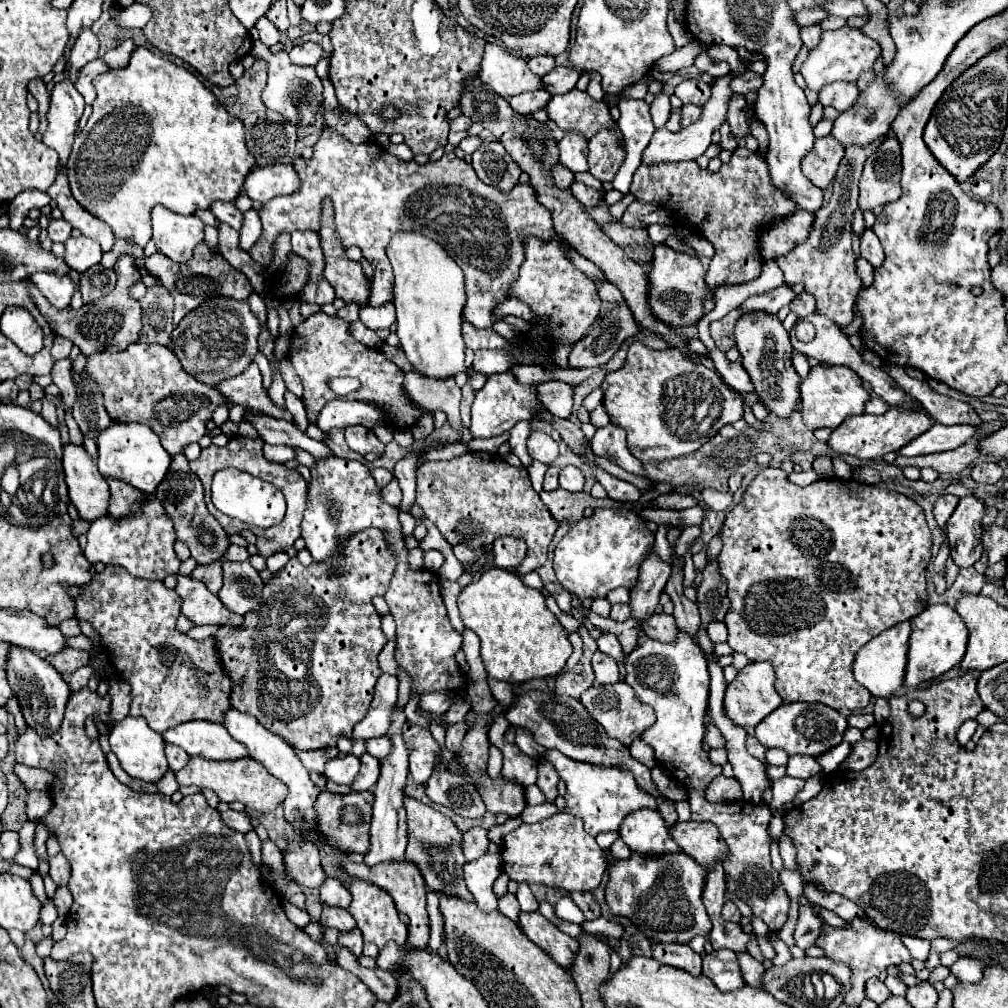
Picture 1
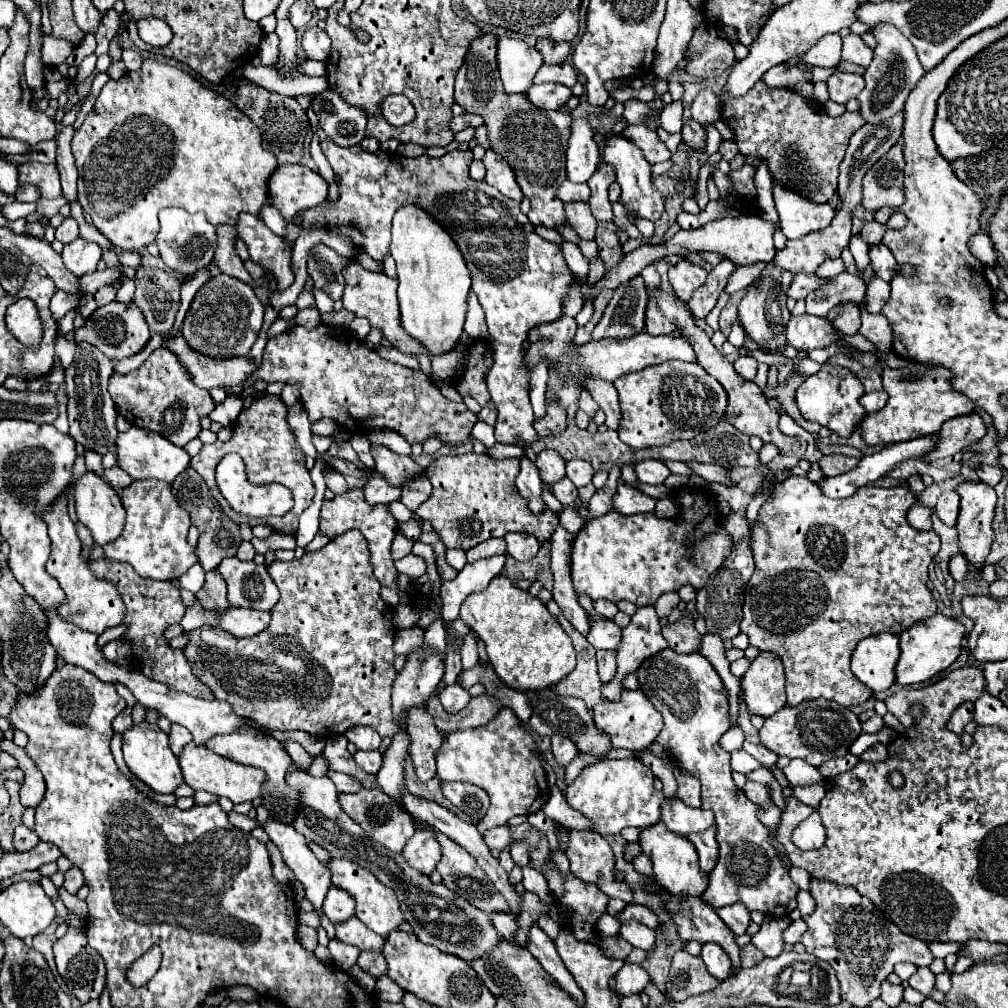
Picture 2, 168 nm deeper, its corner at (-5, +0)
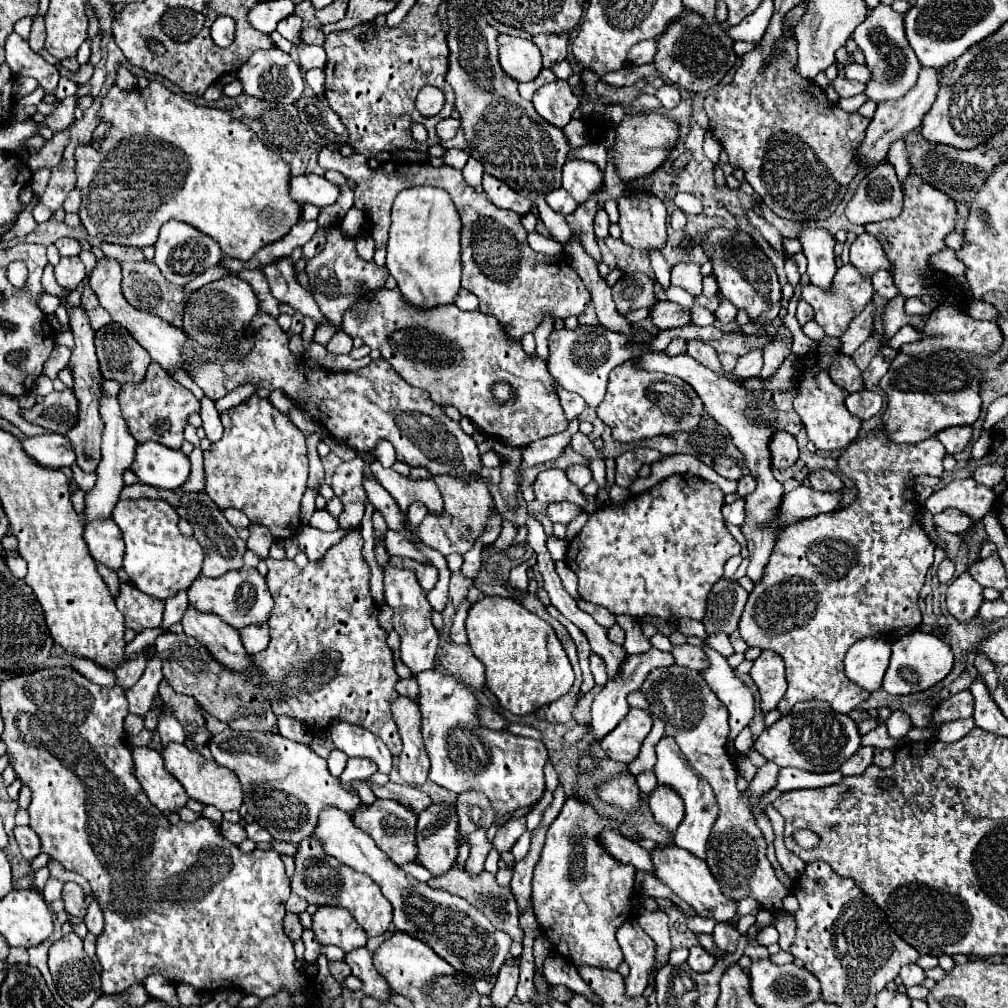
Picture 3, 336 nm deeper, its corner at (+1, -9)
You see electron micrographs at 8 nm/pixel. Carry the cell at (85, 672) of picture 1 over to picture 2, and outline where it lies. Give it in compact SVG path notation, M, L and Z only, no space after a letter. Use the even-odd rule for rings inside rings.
M120 624L116 627L105 630L101 635L98 636L97 645L99 649L102 649L108 642L120 639L127 630L127 626Z

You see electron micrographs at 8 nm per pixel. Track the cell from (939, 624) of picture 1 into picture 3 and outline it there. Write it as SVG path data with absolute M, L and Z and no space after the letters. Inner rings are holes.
M913 631L913 633L909 633L909 635L905 635L893 643L891 665L887 669L887 675L883 677L883 689L889 695L919 693L919 691L933 687L935 683L943 681L951 669L953 669L951 647L931 633Z

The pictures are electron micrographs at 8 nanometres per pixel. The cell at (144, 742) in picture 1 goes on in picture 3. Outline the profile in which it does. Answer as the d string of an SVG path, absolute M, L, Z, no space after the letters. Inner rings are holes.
M129 745L137 769L137 779L143 785L149 801L161 813L175 813L187 805L189 795L183 791L181 783L169 775L163 767L163 759L159 751L149 747L133 747Z

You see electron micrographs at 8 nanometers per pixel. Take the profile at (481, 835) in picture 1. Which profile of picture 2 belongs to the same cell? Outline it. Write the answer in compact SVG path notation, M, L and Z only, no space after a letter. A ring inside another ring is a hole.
M499 826L499 828L487 830L487 832L483 834L483 838L485 838L485 844L487 844L491 850L493 850L493 848L503 850L503 848L511 846L511 842L513 842L513 838L511 838L507 826Z

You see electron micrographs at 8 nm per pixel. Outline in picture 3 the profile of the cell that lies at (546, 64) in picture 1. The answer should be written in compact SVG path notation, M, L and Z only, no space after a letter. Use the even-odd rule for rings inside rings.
M535 35L533 43L541 49L543 67L551 67L553 63L563 61L567 57L569 35Z

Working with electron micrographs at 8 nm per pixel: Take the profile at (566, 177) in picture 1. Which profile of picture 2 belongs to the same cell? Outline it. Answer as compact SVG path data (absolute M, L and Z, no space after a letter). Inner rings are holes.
M567 202L565 204L565 214L569 218L569 224L575 228L575 232L583 238L583 240L593 240L595 238L595 218L589 210L589 204L585 202Z

